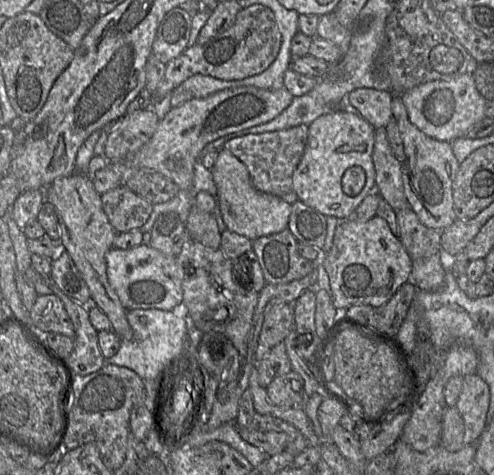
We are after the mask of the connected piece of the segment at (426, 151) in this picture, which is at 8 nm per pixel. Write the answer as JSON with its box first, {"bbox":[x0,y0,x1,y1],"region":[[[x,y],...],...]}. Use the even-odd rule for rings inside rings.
{"bbox":[392,95,460,230],"region":[[[394,95],[392,114],[404,144],[402,182],[408,203],[422,224],[428,228],[444,230],[457,219],[454,212],[452,183],[460,162],[452,151],[451,142],[433,139],[411,123],[400,95]]]}

